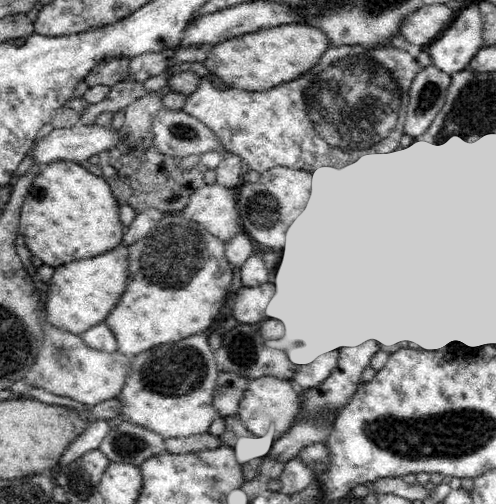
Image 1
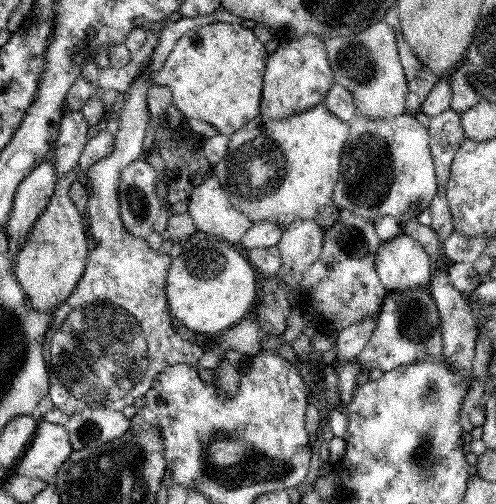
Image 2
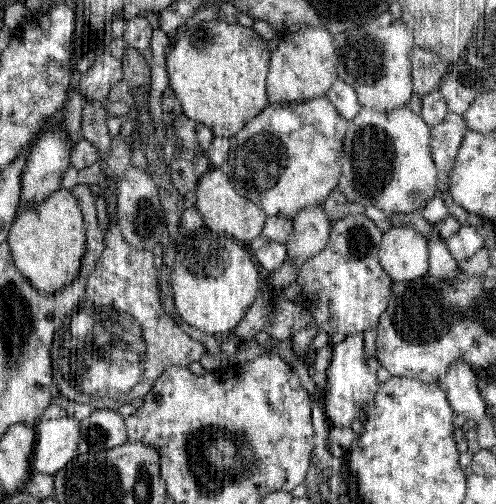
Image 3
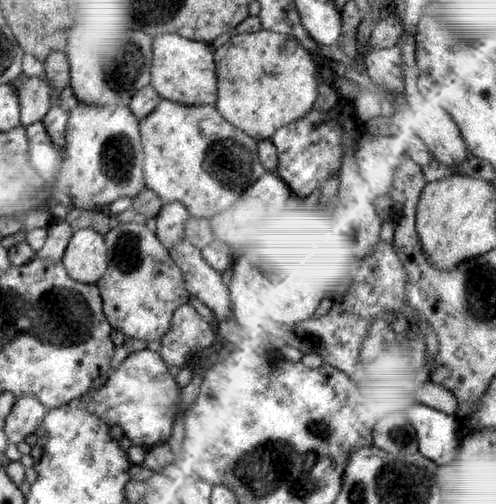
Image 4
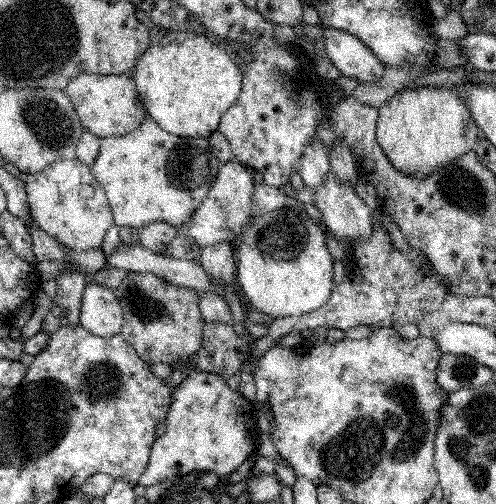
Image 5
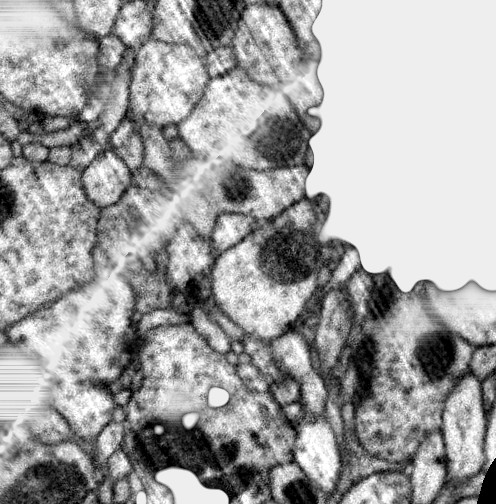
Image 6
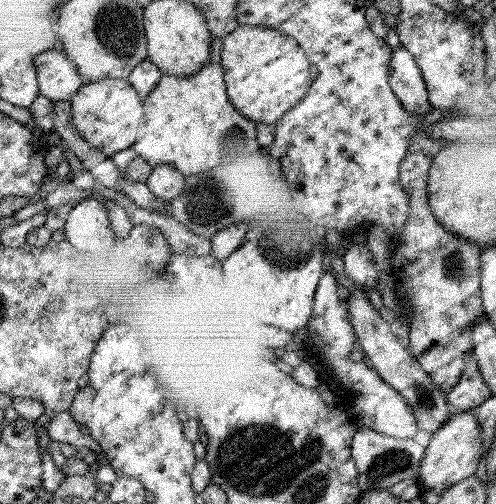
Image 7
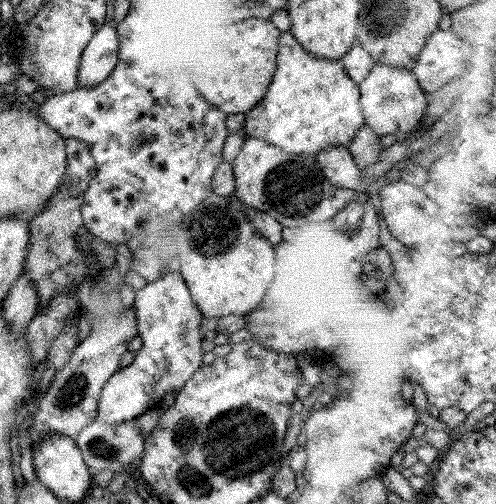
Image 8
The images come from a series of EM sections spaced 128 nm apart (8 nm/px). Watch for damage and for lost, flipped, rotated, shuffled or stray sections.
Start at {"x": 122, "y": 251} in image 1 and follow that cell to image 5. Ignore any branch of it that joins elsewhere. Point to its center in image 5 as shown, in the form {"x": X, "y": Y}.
{"x": 108, "y": 106}

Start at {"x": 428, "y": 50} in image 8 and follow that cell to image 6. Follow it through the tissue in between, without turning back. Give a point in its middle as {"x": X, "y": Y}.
{"x": 134, "y": 26}

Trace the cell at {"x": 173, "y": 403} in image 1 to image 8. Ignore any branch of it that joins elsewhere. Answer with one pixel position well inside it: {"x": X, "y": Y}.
{"x": 392, "y": 102}

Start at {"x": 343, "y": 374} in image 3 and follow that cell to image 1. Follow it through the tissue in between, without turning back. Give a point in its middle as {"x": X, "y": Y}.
{"x": 312, "y": 371}

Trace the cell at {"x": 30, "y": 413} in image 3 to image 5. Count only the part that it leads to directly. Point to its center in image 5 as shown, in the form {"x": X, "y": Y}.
{"x": 455, "y": 216}

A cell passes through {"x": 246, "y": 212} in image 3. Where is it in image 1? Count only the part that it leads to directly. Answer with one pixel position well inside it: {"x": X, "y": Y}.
{"x": 215, "y": 207}

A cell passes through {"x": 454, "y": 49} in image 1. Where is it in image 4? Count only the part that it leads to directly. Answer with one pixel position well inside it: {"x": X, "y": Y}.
{"x": 437, "y": 433}

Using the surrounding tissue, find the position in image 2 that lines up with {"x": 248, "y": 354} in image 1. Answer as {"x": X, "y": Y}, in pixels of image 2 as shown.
{"x": 349, "y": 254}

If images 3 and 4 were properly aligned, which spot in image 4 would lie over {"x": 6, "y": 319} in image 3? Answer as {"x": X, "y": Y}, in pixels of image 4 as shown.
{"x": 494, "y": 311}

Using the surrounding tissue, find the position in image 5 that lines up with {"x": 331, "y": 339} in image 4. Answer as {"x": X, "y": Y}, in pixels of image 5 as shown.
{"x": 359, "y": 305}

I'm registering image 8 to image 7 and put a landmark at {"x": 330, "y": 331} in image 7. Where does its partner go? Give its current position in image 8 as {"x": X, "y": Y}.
{"x": 168, "y": 321}

